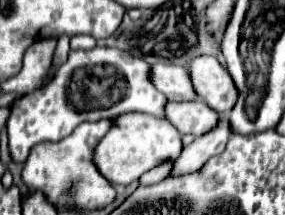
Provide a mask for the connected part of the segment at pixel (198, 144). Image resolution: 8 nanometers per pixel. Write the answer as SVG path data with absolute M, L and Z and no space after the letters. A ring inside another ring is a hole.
M220 119L220 125L212 133L206 133L204 137L196 137L194 143L184 147L182 155L174 161L170 177L188 175L188 173L198 171L204 165L204 161L208 161L210 157L220 155L224 151L226 143L228 143L228 137L230 137L228 121Z

